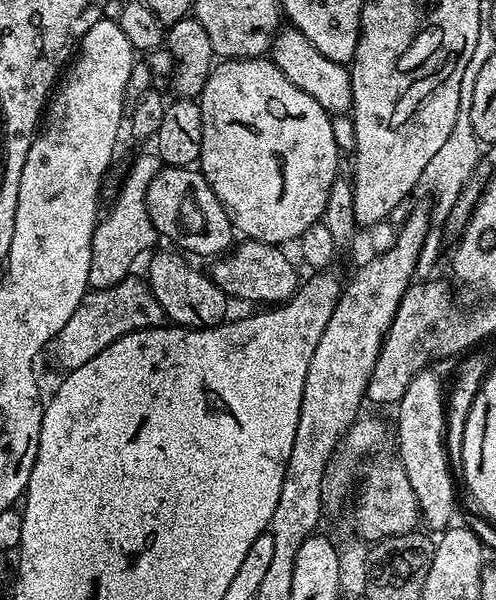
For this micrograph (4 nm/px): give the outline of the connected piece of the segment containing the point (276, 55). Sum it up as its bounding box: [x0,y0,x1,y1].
[269,26,353,114]

